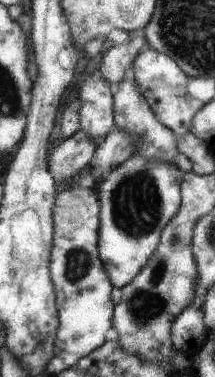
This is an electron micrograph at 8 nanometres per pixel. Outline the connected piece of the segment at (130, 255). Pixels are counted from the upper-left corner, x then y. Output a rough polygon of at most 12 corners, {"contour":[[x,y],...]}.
{"contour":[[134,153],[96,185],[99,258],[132,282],[178,214],[178,166]]}

